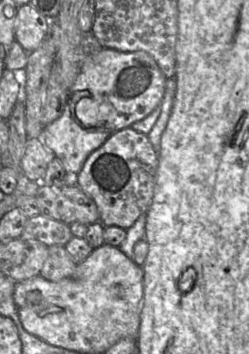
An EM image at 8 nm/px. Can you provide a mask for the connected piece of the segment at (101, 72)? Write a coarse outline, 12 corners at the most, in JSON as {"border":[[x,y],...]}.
{"border":[[144,51],[83,61],[44,145],[77,175],[109,136],[160,106]]}

